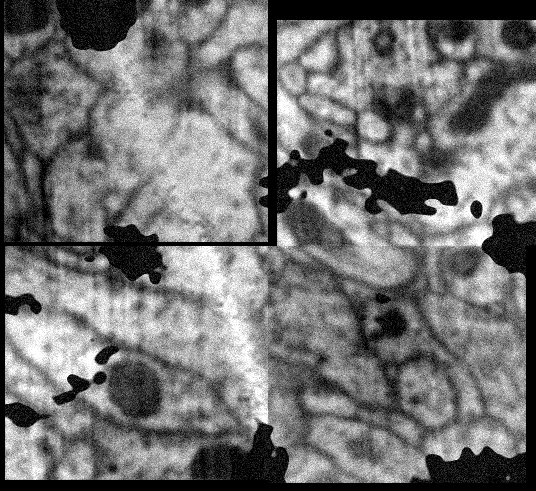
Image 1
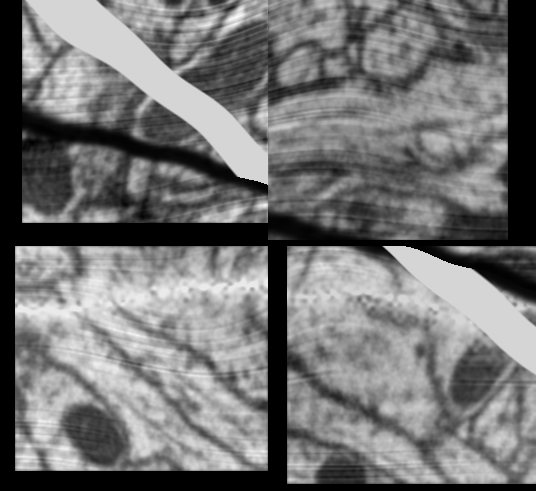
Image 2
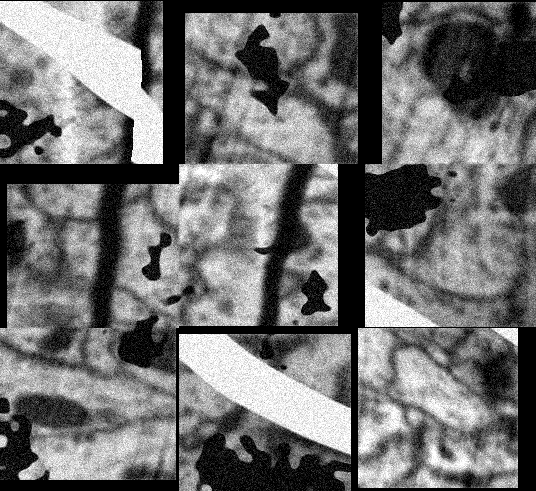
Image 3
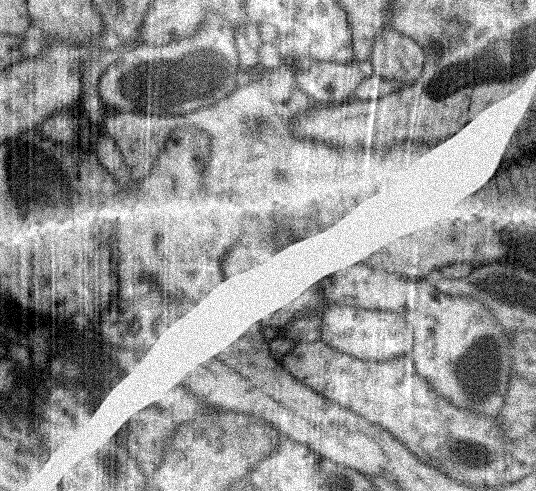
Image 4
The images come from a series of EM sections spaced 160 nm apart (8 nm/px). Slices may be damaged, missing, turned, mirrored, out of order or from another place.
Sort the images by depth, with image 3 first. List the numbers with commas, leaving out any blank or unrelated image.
3, 4, 2, 1

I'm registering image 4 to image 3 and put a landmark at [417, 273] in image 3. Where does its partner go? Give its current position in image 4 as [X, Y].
[394, 122]

